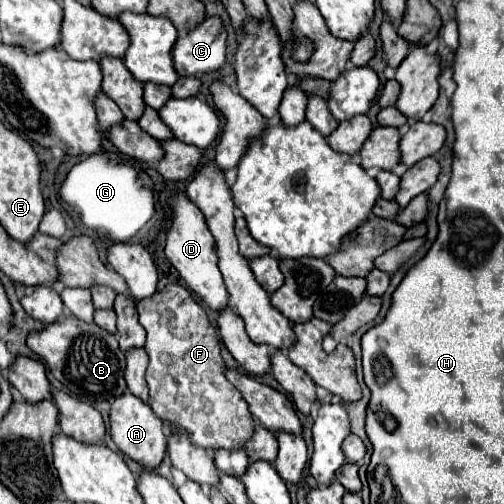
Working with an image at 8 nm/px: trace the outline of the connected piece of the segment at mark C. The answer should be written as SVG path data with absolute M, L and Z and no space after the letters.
M206 18L196 30L180 34L172 48L178 76L202 76L226 62L226 30L220 18Z

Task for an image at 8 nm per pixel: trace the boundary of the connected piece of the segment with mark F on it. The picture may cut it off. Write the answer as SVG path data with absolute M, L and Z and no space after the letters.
M168 284L154 298L138 300L136 308L140 314L140 324L148 332L144 346L150 356L146 382L150 386L154 414L164 422L172 424L172 428L186 430L190 440L200 448L244 448L244 442L252 436L256 418L250 414L236 388L232 388L232 384L224 378L226 364L220 356L220 342L202 306L196 304L196 300L184 286Z

